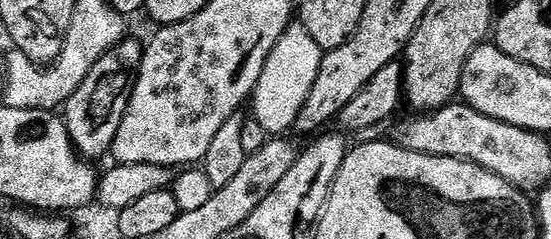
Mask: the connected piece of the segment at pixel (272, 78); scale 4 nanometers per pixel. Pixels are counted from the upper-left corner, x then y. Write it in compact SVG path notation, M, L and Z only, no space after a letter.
M298 24L288 26L275 42L251 97L251 116L261 125L266 135L281 136L287 132L285 130L290 131L294 127L306 97L317 80L324 53L317 40L313 40L313 36L309 36L309 32L305 32Z

